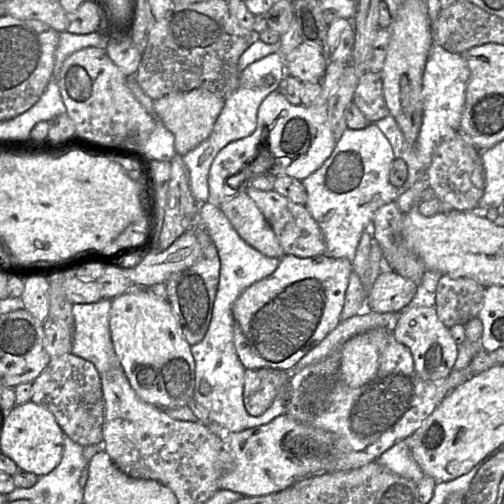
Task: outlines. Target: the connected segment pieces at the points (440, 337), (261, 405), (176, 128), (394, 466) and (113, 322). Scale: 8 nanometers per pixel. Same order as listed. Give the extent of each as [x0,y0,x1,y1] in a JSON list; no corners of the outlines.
[[392,306,459,380],[243,368,290,416],[153,88,225,156],[375,440,425,483],[109,286,195,409]]

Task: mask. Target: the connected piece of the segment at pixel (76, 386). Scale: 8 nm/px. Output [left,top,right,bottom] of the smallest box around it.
[31,353,105,447]

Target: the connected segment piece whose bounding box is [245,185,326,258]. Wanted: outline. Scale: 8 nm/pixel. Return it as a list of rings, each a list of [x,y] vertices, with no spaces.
[[[249,185],[245,191],[256,203],[271,226],[284,251],[284,255],[307,258],[325,254],[326,246],[322,231],[304,205],[290,201],[274,189],[271,191],[261,191]]]

